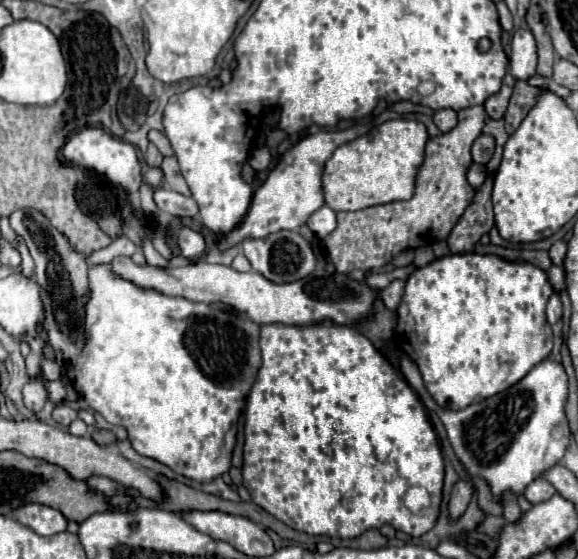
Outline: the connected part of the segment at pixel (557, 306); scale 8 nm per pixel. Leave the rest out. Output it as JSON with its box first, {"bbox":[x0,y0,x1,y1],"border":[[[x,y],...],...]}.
{"bbox":[546,294,562,324],"border":[[[552,294],[552,298],[548,300],[546,314],[548,314],[548,322],[550,324],[554,324],[556,320],[560,320],[560,316],[562,316],[562,302],[560,302],[558,294]]]}

